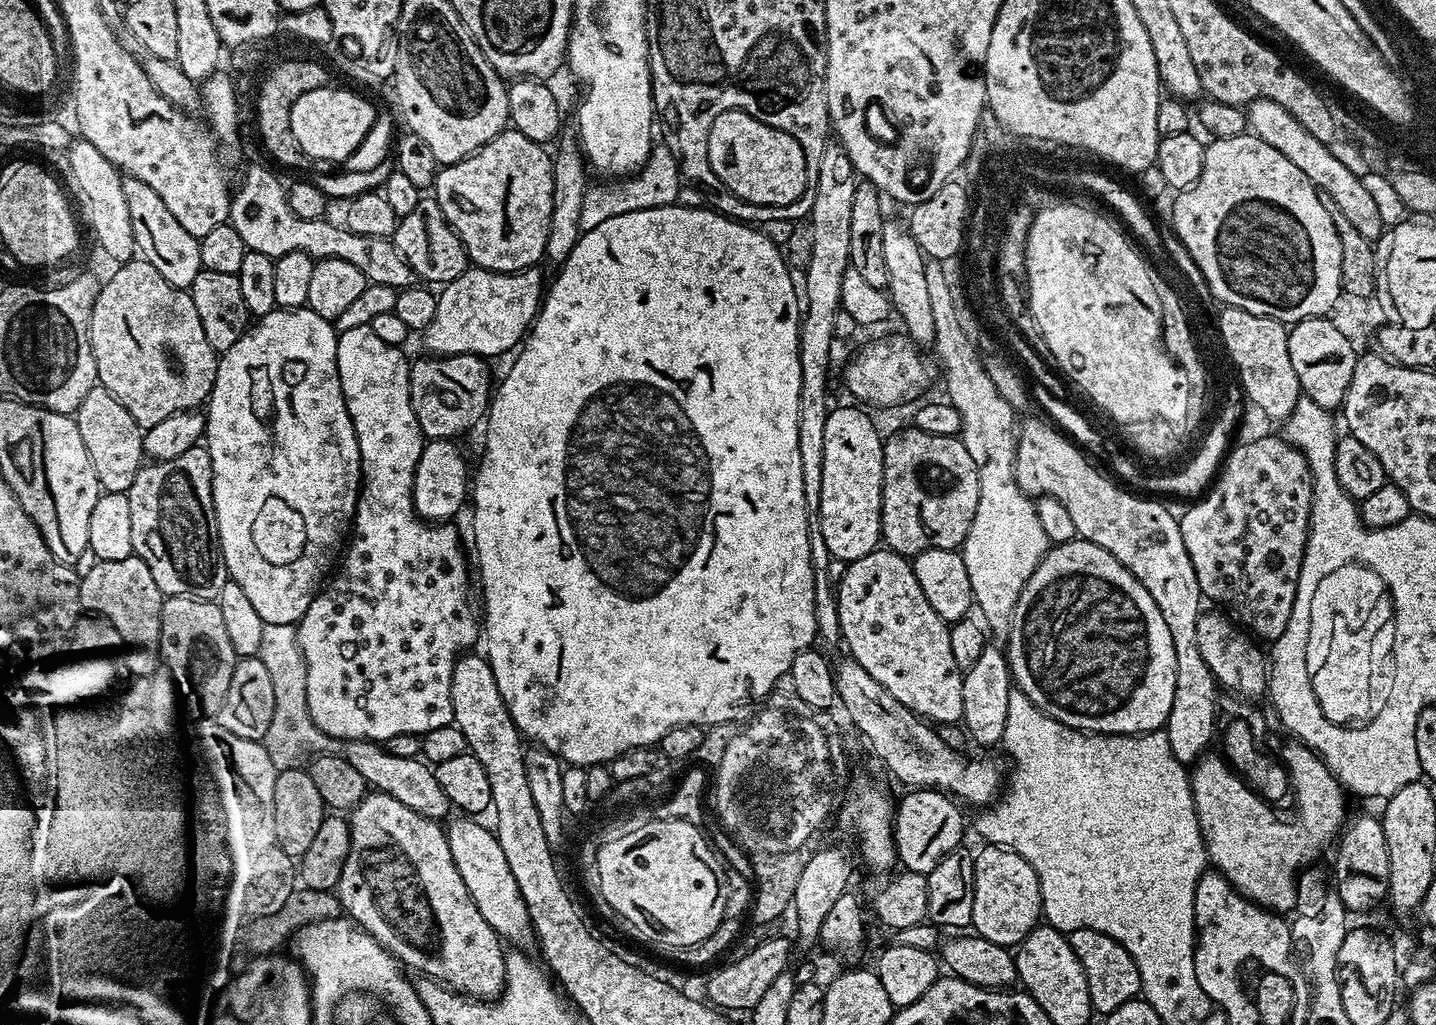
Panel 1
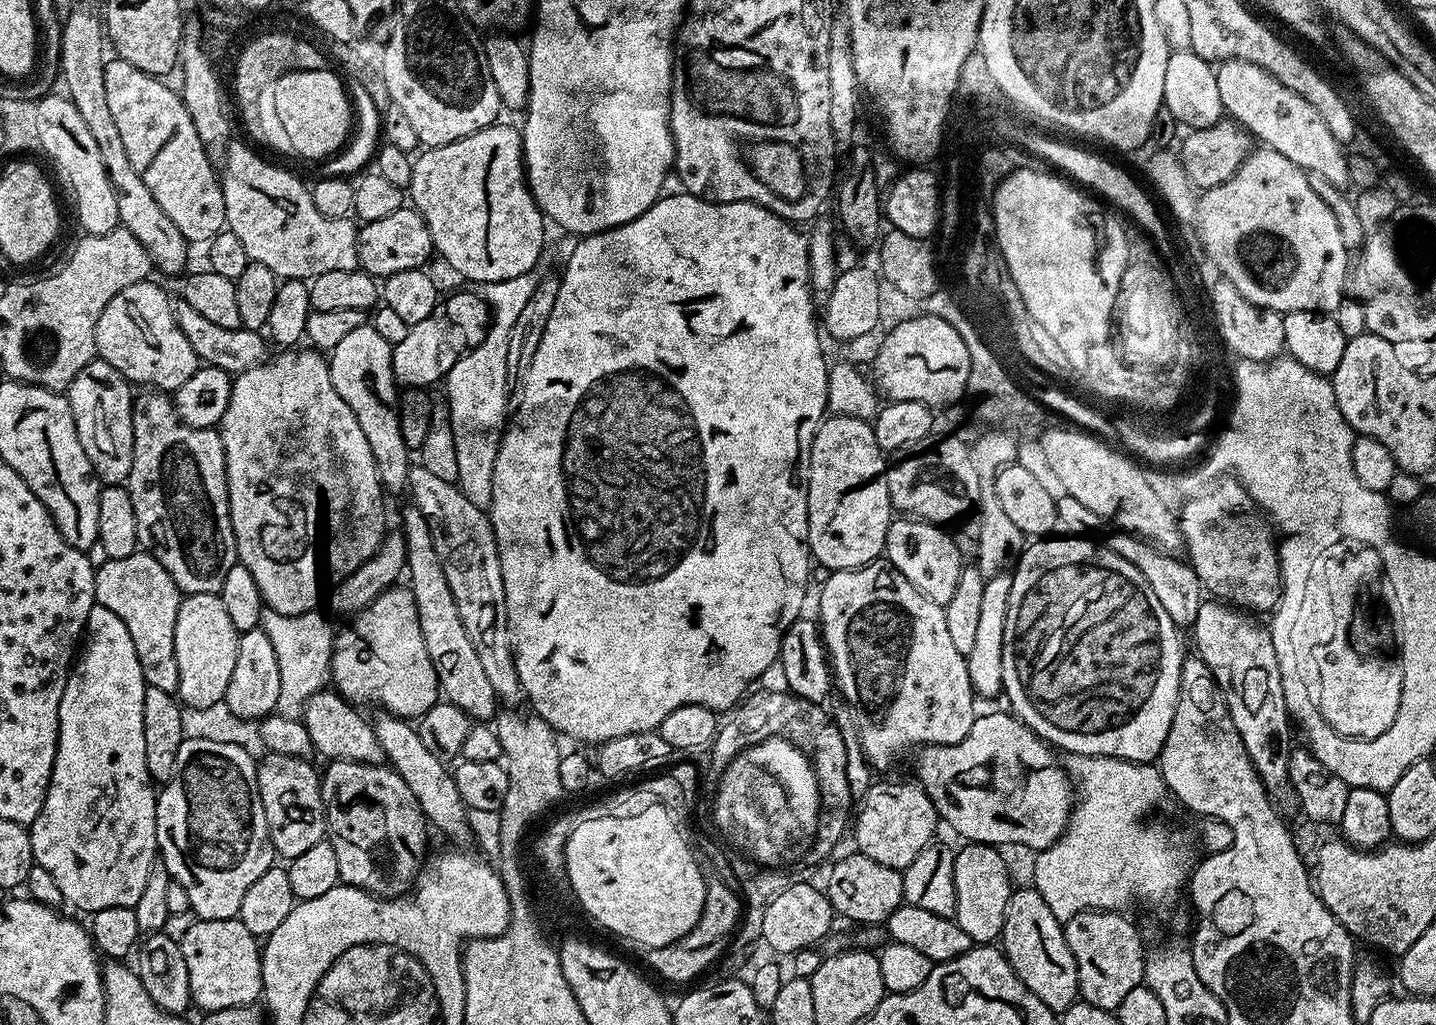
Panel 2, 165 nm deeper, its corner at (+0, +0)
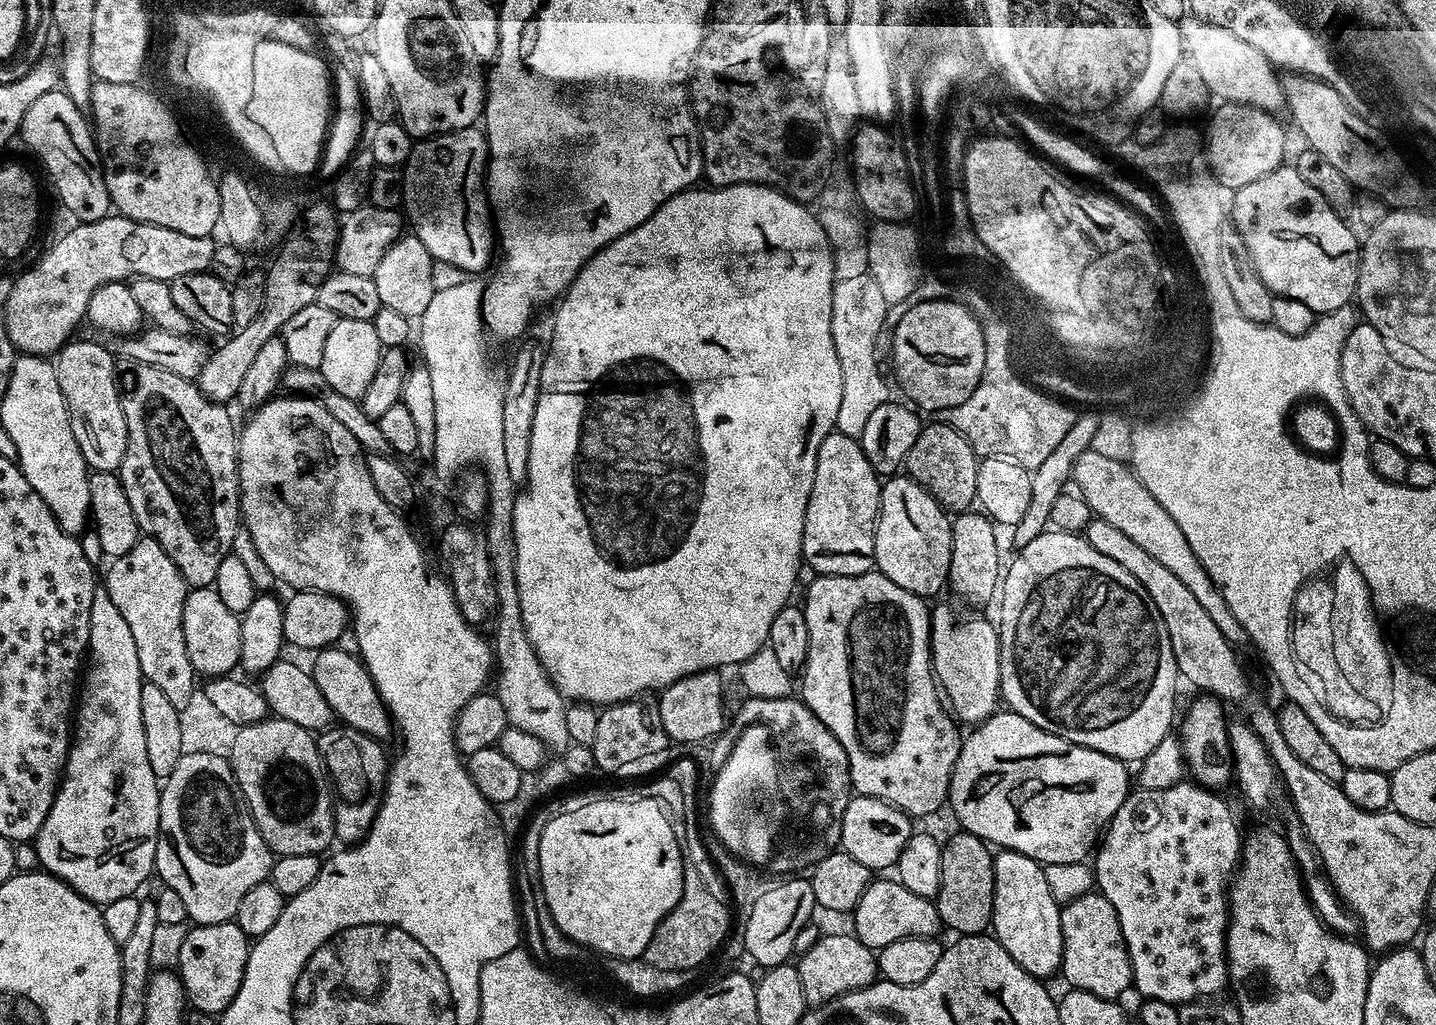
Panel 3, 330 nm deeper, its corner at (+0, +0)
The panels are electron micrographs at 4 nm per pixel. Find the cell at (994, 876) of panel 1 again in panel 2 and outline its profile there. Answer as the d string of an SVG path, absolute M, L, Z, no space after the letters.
M971 842L963 845L964 849L956 852L954 862L954 894L956 895L955 922L970 934L973 945L988 946L1000 940L1000 932L1004 928L1004 915L1006 906L1010 902L1014 891L1014 883L1008 877L1008 864L1004 861L1004 856L999 847L991 844L973 844Z

